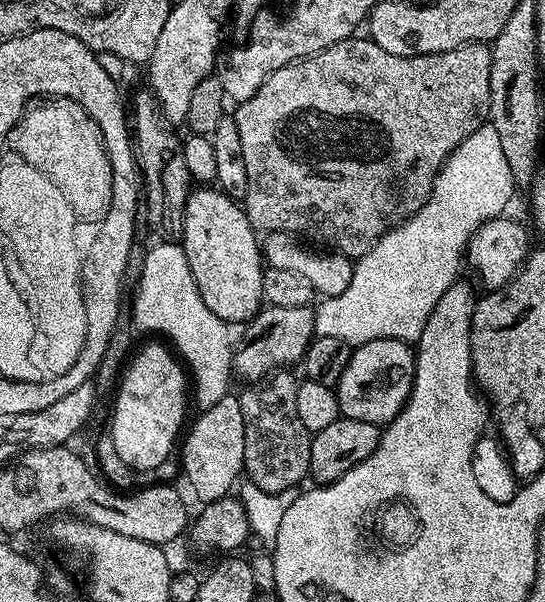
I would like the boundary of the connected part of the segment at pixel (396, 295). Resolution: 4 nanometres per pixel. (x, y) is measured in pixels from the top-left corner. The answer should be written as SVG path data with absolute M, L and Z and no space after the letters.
M484 125L476 129L476 133L464 137L464 141L460 141L458 148L444 161L425 205L412 218L379 237L373 249L355 262L352 281L344 293L323 298L322 304L317 304L314 313L315 335L337 337L351 345L373 339L399 339L401 343L413 344L420 333L424 333L424 325L428 325L428 317L432 309L436 309L436 301L440 301L440 297L444 297L444 293L459 278L458 270L462 263L464 267L470 238L481 223L497 219L505 212L502 210L509 205L514 190L516 184L512 169L508 169L508 161L504 158L504 148L500 146L496 129Z

